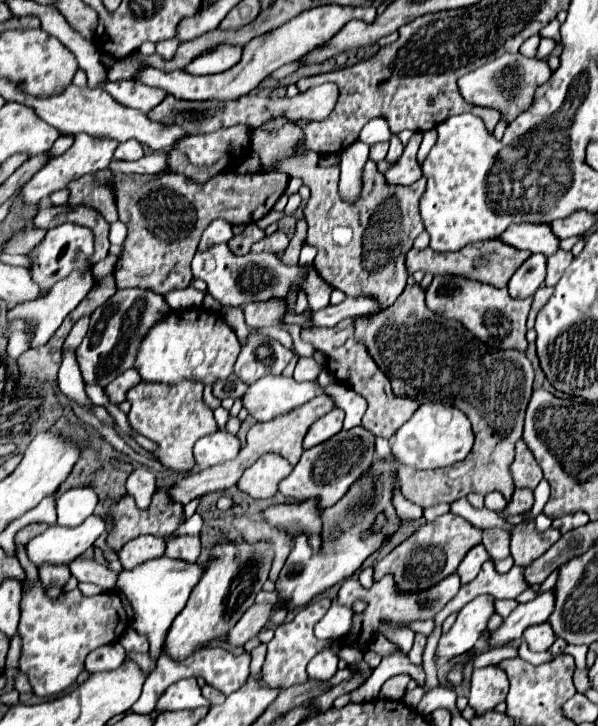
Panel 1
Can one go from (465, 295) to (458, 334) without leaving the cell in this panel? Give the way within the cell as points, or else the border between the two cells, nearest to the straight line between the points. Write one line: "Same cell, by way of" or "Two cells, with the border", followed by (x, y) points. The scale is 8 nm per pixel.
Two cells, with the border (426, 290), (426, 305), (429, 310), (441, 315), (443, 318), (458, 320), (481, 342), (496, 348)

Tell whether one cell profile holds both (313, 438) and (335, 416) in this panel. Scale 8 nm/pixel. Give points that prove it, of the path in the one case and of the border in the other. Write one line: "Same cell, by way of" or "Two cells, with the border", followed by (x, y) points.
Same cell, by way of (331, 424)

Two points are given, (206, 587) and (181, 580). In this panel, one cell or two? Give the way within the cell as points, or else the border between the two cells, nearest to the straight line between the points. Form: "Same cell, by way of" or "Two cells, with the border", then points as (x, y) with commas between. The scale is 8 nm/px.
Two cells, with the border (163, 652), (165, 640), (173, 625), (173, 620), (185, 608), (190, 593), (203, 575), (204, 565)

